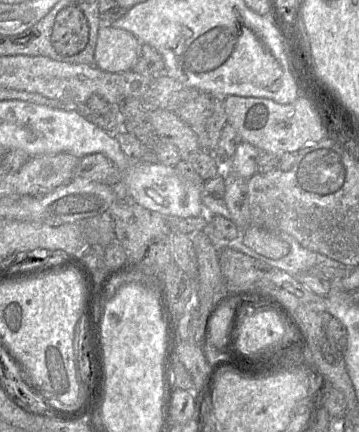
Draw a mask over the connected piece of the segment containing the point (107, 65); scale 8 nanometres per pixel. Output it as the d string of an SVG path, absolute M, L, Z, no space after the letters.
M103 25L98 31L94 51L95 66L108 73L121 73L131 70L140 42L128 30Z

